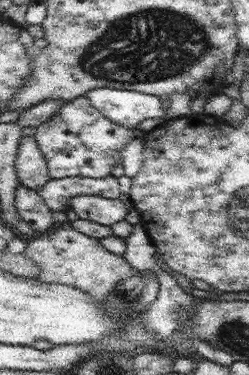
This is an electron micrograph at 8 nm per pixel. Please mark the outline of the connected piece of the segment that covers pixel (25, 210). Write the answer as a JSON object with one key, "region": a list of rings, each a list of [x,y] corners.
{"region":[[[27,185],[17,189],[17,209],[23,221],[31,225],[35,235],[47,235],[47,231],[55,225],[53,209],[47,205],[45,197]]]}

